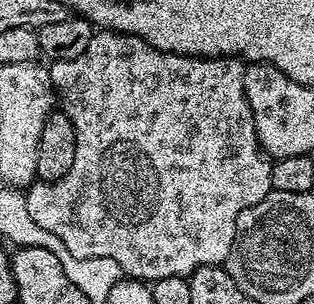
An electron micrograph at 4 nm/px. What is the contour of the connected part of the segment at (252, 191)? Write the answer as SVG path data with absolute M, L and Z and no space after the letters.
M103 30L92 33L89 48L85 48L85 52L77 56L77 60L51 62L49 69L58 105L62 113L69 116L75 129L77 148L73 156L73 168L69 168L65 177L58 182L30 187L26 201L33 221L55 235L58 245L66 249L71 258L109 257L117 262L124 275L135 280L190 276L194 270L203 266L226 263L229 252L235 245L235 221L238 220L239 213L260 205L264 201L263 197L272 193L272 163L261 153L259 137L255 135L253 112L249 108L243 87L244 63L239 58L196 58L186 54L164 54L161 50L154 50L144 38L135 34L117 34L113 30Z

